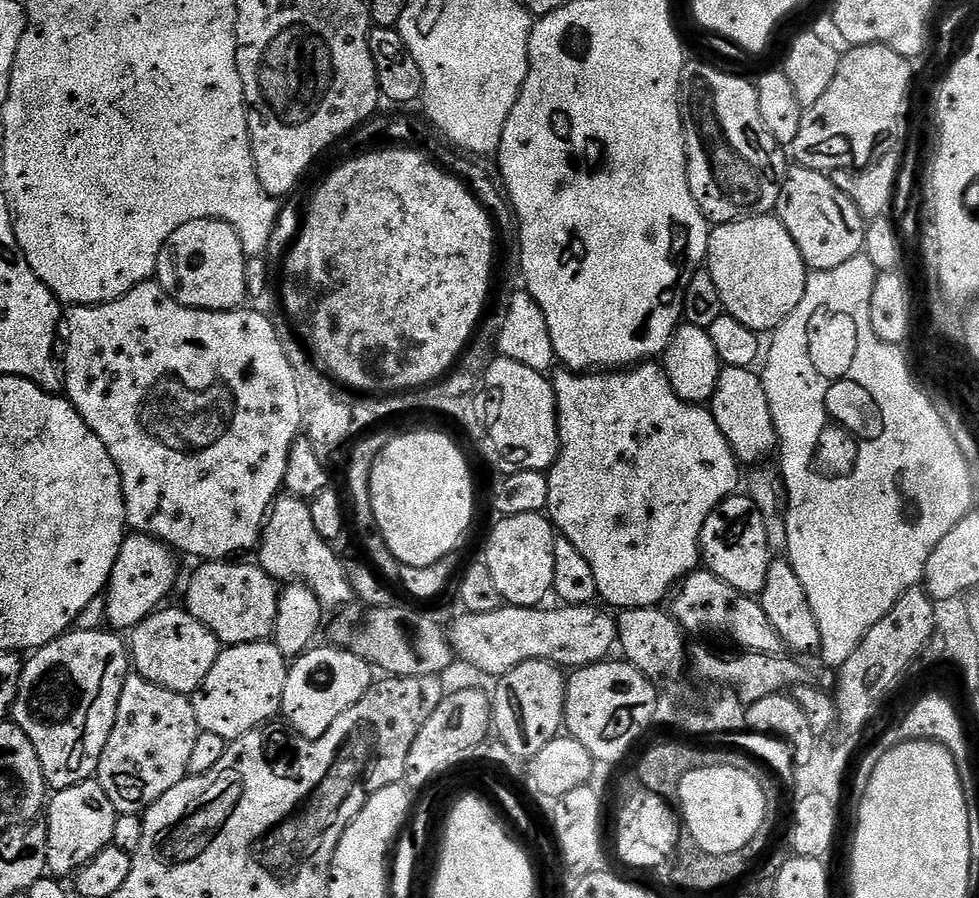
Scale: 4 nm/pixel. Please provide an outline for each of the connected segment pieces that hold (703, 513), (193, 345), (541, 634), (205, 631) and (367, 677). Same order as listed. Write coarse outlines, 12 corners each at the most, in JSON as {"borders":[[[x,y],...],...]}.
{"borders":[[[656,362],[560,370],[546,515],[655,608],[741,483]],[[158,282],[66,312],[133,533],[260,543],[302,432],[274,326]],[[597,606],[464,612],[457,657],[499,678],[522,662],[599,664],[618,644]],[[183,607],[131,629],[135,675],[191,697],[222,645]],[[346,648],[295,657],[282,716],[295,735],[322,738],[374,683]]]}

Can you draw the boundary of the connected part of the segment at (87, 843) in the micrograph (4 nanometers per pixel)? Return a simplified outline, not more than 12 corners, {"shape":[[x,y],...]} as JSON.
{"shape":[[95,779],[46,805],[48,872],[71,877],[111,845],[117,815]]}

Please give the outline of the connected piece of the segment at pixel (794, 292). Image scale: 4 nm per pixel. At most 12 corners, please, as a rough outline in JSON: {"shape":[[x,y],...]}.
{"shape":[[772,214],[715,225],[706,270],[757,334],[794,314],[810,275]]}

